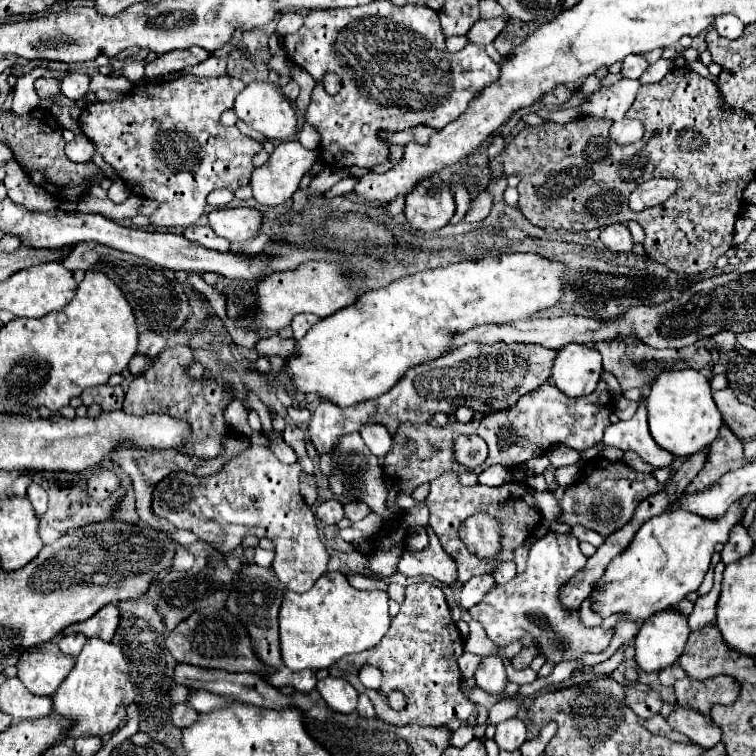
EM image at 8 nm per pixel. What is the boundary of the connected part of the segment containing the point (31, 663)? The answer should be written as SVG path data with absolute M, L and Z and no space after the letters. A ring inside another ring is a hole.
M54 641L44 645L36 645L22 653L16 669L18 679L28 687L34 695L52 695L60 681L72 671L74 657L60 653Z

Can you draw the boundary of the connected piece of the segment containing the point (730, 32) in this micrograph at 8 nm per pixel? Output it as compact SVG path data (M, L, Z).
M724 15L724 17L716 17L714 29L716 29L722 37L726 37L726 39L736 39L736 37L742 35L744 23L742 23L738 17L734 17L734 15Z

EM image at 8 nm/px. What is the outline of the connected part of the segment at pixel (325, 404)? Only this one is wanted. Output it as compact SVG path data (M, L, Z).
M496 343L496 345L464 345L436 361L422 363L404 373L404 377L384 395L352 405L352 409L340 409L332 401L322 401L308 425L310 439L318 453L330 453L336 437L344 433L358 431L364 423L380 421L390 433L398 429L400 423L426 423L436 413L454 415L458 407L472 407L476 415L490 415L498 411L510 411L520 397L530 393L548 381L552 361L556 351L542 349L540 345L520 345L520 343Z

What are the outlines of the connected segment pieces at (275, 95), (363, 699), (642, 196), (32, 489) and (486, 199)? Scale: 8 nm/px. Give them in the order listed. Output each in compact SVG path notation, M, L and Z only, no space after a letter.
M262 81L250 83L236 97L234 111L236 111L238 119L242 119L252 129L260 131L270 141L288 141L292 135L298 133L298 115L296 115L296 109L292 107L292 103L272 83L262 83Z
M360 695L360 701L358 701L356 711L360 713L360 717L376 717L376 711L374 711L372 701L368 699L368 695Z
M668 179L646 181L644 185L640 185L630 195L630 207L634 211L642 211L642 209L654 207L654 205L660 205L676 191L676 187L678 187L678 183L676 181L668 181Z
M36 481L30 483L28 499L30 499L36 515L44 515L46 513L46 509L48 509L48 495L46 495L46 491L44 491L44 487L40 483L36 483Z
M482 189L482 191L478 193L478 197L470 203L470 209L468 209L464 221L468 221L468 223L478 223L478 221L486 219L488 213L490 213L490 209L492 209L492 203L494 203L492 193L490 193L488 189Z

